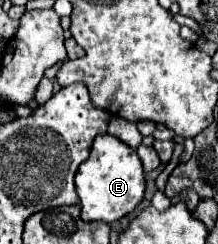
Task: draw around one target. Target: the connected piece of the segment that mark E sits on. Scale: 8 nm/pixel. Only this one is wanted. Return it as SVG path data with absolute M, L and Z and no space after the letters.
M112 135L96 137L90 149L90 157L78 167L76 173L76 191L80 197L82 219L114 223L136 209L136 205L144 199L144 189L144 169L136 149L124 145Z

